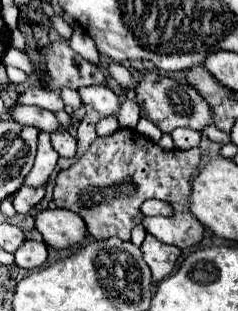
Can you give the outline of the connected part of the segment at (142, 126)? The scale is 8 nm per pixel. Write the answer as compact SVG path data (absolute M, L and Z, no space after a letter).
M141 117L135 127L135 131L139 132L141 135L145 136L152 142L157 143L163 133L149 120Z

